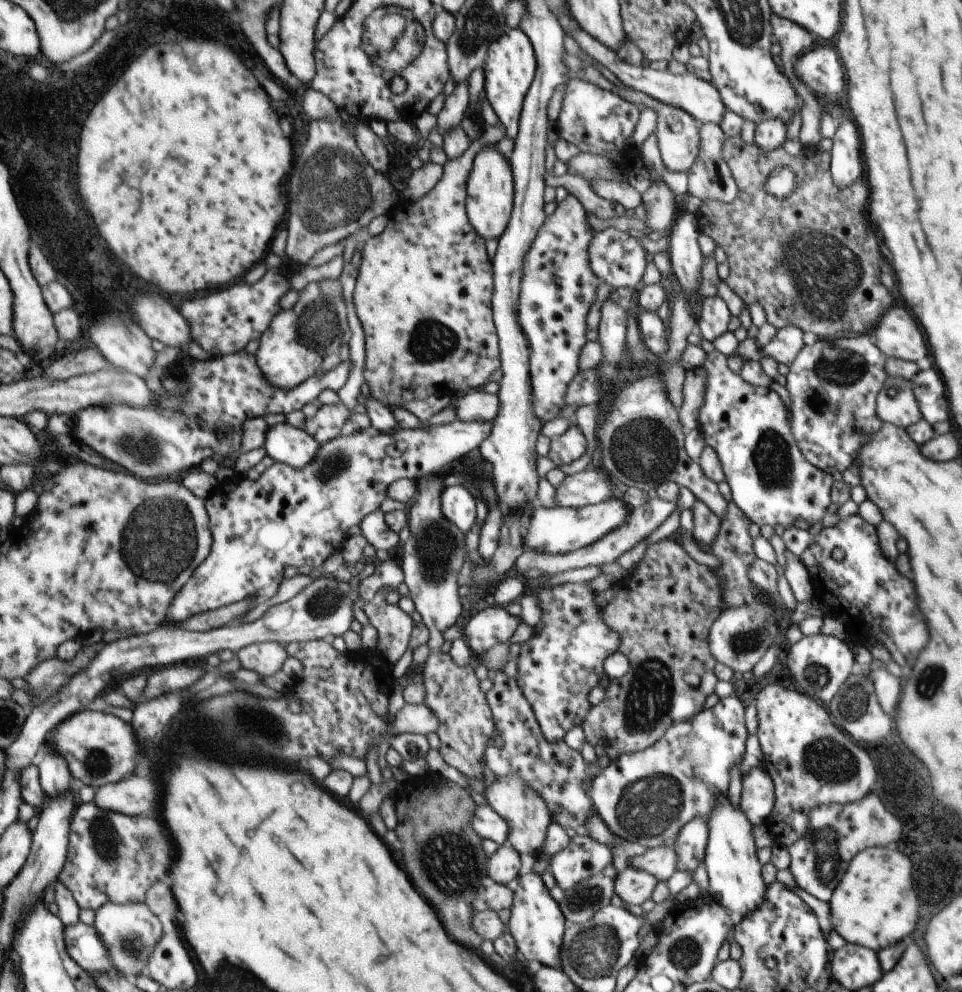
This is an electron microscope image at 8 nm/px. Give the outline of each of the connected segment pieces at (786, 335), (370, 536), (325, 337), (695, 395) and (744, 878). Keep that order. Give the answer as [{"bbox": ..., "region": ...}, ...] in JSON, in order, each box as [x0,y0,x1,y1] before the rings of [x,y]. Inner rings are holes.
[{"bbox":[757,326,808,365],"region":[[[785,326],[776,330],[771,340],[757,348],[757,356],[769,356],[775,363],[789,365],[808,338],[795,326]]]},{"bbox":[358,510,398,550],"region":[[[381,510],[371,512],[358,525],[361,529],[361,535],[365,538],[366,544],[376,550],[391,550],[398,543],[398,534],[393,533],[384,524],[384,514]]]},{"bbox":[256,278,347,390],"region":[[[339,278],[309,283],[300,292],[300,296],[297,305],[283,310],[261,336],[256,353],[263,376],[279,390],[293,390],[305,380],[315,379],[327,355],[339,352],[347,327],[347,304]]]},{"bbox":[679,368,705,433],"region":[[[695,368],[685,371],[683,382],[683,402],[679,407],[679,424],[684,433],[697,429],[697,412],[703,404],[703,390],[705,390],[705,370]]]},{"bbox":[703,799,766,920],"region":[[[727,799],[711,808],[706,824],[708,832],[703,864],[707,872],[709,899],[721,904],[722,908],[731,908],[731,914],[738,920],[747,920],[766,899],[765,884],[761,880],[762,874],[759,874],[762,869],[755,858],[753,828],[739,807],[731,806]]]}]

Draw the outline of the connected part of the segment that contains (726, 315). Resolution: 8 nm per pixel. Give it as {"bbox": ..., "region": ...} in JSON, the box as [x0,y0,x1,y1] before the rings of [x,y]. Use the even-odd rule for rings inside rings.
{"bbox":[697,296,731,340],"region":[[[719,296],[704,298],[701,302],[701,310],[697,319],[697,333],[703,339],[715,340],[719,334],[727,331],[731,314],[725,302]]]}

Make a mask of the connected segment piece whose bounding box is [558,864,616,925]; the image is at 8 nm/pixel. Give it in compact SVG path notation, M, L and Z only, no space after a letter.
M607 864L599 874L575 884L563 891L563 898L558 902L565 922L585 923L597 910L610 904L614 893L616 872L613 864Z

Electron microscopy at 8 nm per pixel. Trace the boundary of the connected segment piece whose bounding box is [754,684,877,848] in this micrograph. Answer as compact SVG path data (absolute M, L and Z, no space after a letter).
M768 684L756 696L757 738L761 748L761 768L772 779L773 809L768 815L774 840L785 848L799 840L810 827L812 810L827 804L857 802L877 782L871 758L851 736L833 726L829 714L815 700L794 690Z

